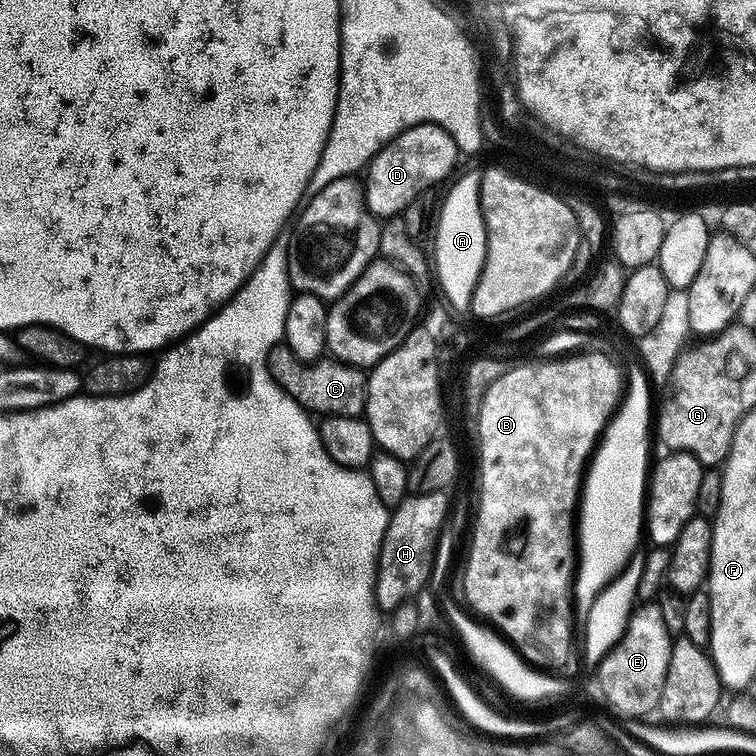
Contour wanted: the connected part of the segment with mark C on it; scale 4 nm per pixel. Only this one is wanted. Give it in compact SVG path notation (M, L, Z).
M276 344L268 352L268 369L274 382L294 402L298 402L309 413L326 416L364 416L368 397L368 378L353 364L343 364L335 358L321 358L305 362L288 349L287 344Z

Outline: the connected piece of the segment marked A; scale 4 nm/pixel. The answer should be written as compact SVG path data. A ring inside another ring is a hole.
M479 171L464 172L460 177L458 176L447 185L444 192L442 218L438 218L438 234L434 249L434 255L436 255L436 260L434 256L434 276L436 272L436 280L444 291L443 299L452 308L456 306L464 308L470 300L468 296L474 294L478 286L478 278L482 274L488 241L484 211L480 205L481 173Z

